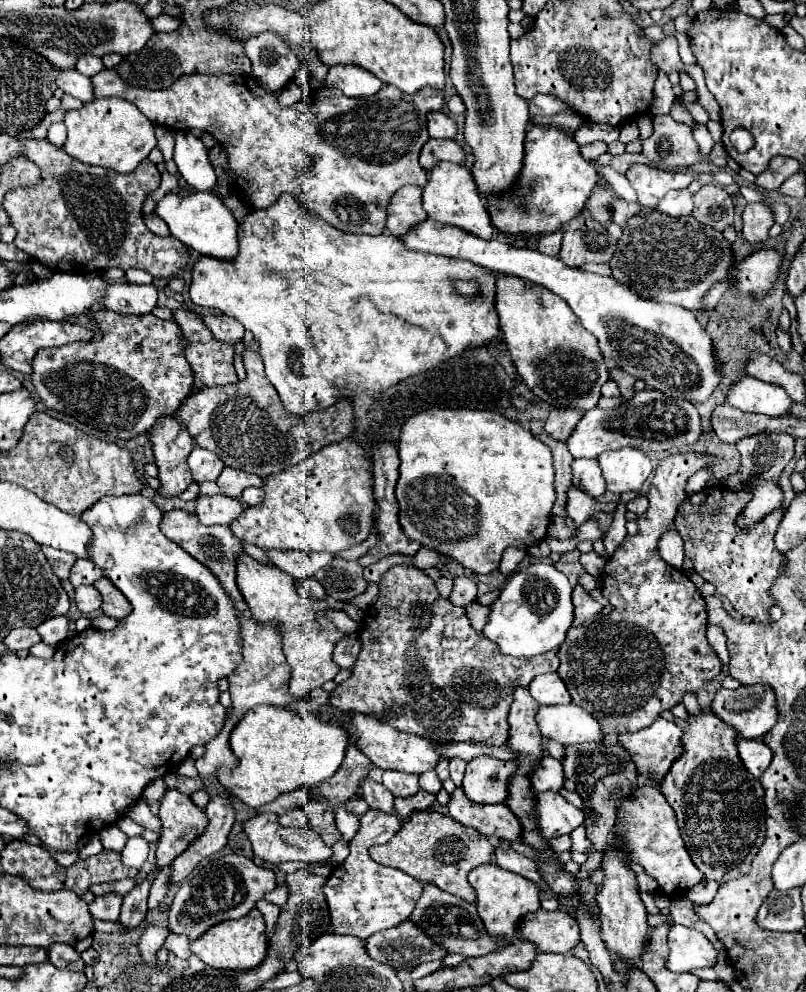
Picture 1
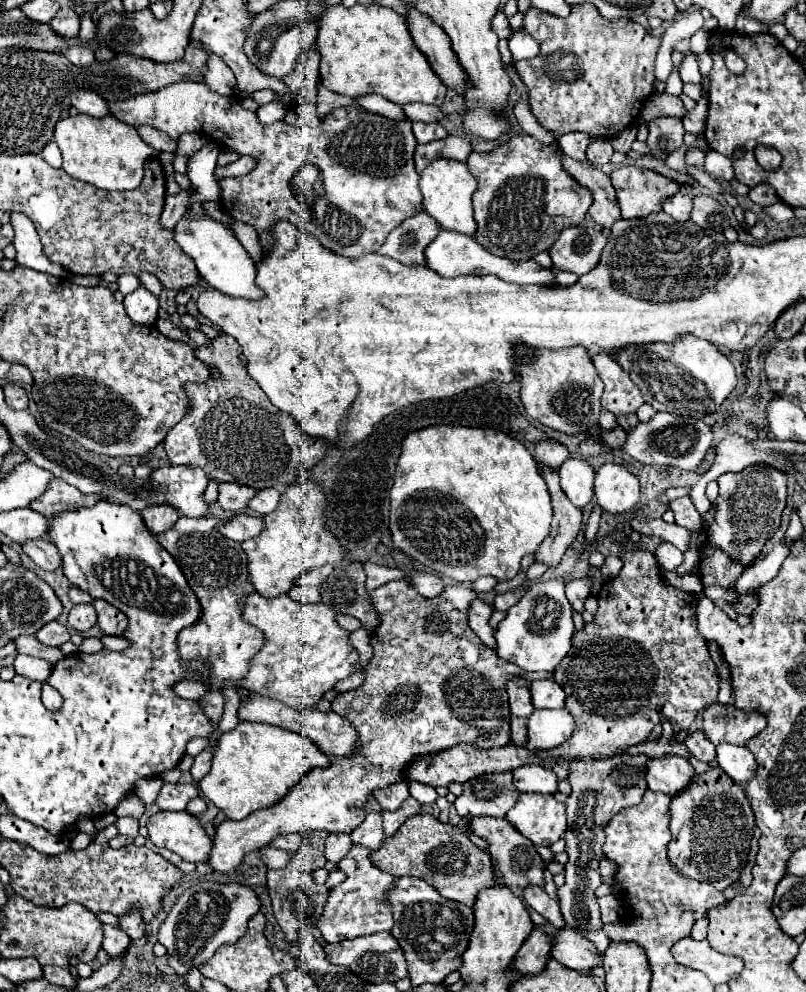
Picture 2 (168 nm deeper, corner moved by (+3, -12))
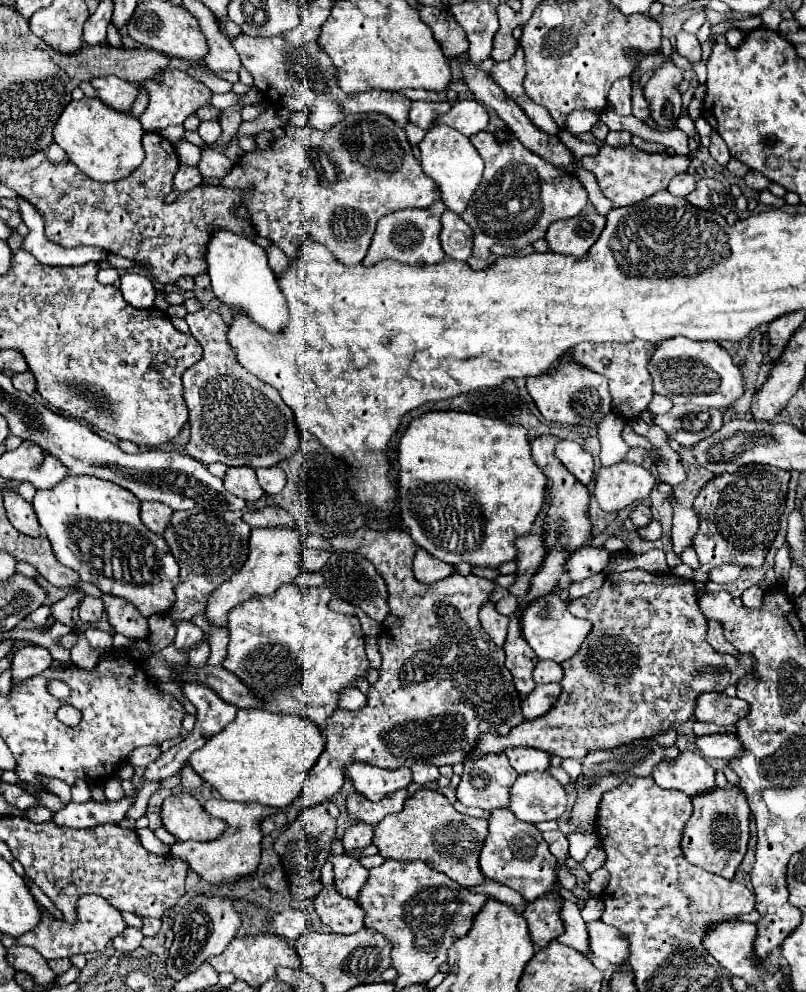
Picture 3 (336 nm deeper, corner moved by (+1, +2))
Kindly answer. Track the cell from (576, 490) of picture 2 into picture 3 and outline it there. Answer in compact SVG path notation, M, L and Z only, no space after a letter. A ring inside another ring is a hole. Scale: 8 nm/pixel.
M561 440L555 454L581 484L587 486L593 480L593 458L579 442Z

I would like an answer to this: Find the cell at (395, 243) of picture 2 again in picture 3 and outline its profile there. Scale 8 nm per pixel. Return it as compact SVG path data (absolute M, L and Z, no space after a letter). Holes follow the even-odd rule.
M437 200L427 208L407 208L407 210L399 210L399 212L383 216L377 222L377 230L375 230L373 240L371 240L369 252L363 258L365 264L375 264L381 258L395 258L395 260L405 262L405 264L441 262L445 258L445 254L439 246L439 230L441 230L443 210L447 210L447 208L443 206L441 200Z

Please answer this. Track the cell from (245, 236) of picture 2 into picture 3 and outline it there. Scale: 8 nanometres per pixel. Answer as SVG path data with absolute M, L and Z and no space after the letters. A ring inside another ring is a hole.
M271 244L271 246L269 246L265 252L267 252L267 258L269 258L269 266L273 268L273 272L275 272L275 274L281 274L281 272L287 268L287 264L289 264L289 262L287 262L289 258L285 256L285 252L283 252L281 248L273 246L273 244Z

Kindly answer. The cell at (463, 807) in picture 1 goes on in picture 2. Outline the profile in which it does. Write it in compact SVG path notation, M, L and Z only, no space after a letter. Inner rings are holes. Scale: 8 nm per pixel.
M481 816L481 818L467 820L467 826L487 840L489 854L493 860L493 872L499 884L505 884L511 888L511 886L527 886L529 882L537 882L537 886L543 886L543 872L545 872L543 858L535 850L535 844L531 840L525 840L525 836L521 836L505 818ZM533 872L537 872L537 878L533 878Z

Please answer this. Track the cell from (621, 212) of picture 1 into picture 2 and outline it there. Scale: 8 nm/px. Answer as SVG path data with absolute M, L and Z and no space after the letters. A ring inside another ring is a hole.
M561 156L563 168L573 174L575 180L579 180L581 186L587 186L587 190L593 194L593 206L589 208L589 214L593 220L605 228L611 228L613 222L621 218L619 204L615 200L615 190L611 186L611 180L607 174L597 170L593 164L577 162L571 156Z

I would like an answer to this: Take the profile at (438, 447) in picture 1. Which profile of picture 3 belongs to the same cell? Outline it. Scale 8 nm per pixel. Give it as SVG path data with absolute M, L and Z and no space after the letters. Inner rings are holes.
M453 410L421 414L421 416L417 416L409 422L405 434L399 440L397 466L399 466L399 472L397 472L397 506L399 506L399 520L401 520L403 530L409 530L409 536L417 542L419 548L427 550L431 556L439 558L441 562L449 562L449 564L471 562L473 566L497 568L497 566L513 560L517 556L515 540L525 536L525 534L531 534L535 518L541 512L541 506L543 506L543 500L545 500L547 478L543 478L543 472L539 470L539 466L535 464L535 460L531 456L527 430L523 426L507 424L503 420L497 420L497 418L485 418L485 416L477 416L477 414L469 414L469 412L453 412Z

